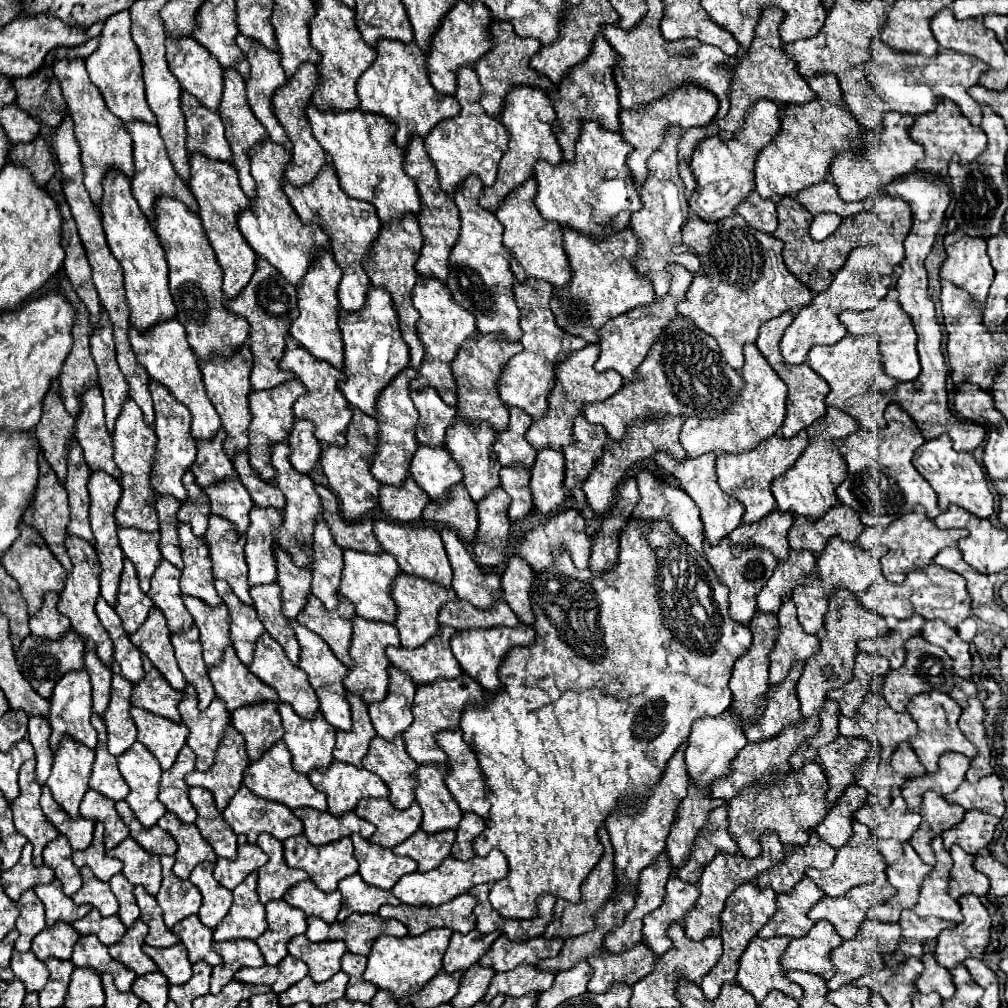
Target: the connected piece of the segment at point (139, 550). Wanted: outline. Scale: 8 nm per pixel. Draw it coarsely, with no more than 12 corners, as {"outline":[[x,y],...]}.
{"outline":[[118,529],[120,547],[134,563],[140,589],[162,561],[160,533]]}

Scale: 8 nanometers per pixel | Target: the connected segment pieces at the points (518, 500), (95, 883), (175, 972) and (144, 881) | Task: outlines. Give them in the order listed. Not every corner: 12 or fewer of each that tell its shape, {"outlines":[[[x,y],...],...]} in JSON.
{"outlines":[[[500,469],[502,489],[510,495],[510,521],[534,509],[530,471]],[[80,869],[84,885],[72,895],[76,905],[90,905],[104,917],[118,913],[110,885]],[[182,943],[166,949],[144,945],[170,985],[192,977]],[[132,837],[108,855],[124,863],[122,873],[150,895],[162,881],[160,857]]]}

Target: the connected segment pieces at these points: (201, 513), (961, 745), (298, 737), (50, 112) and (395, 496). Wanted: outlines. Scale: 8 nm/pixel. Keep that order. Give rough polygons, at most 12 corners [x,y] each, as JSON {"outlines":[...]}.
{"outlines":[[[194,473],[182,483],[188,501],[180,507],[178,521],[192,527],[196,537],[208,529],[208,495],[196,485]],[[940,691],[914,697],[912,739],[926,773],[948,751],[976,757],[958,727],[962,707]],[[288,703],[278,713],[294,769],[330,767],[336,729],[320,713],[310,721]],[[52,67],[18,77],[16,103],[40,123],[68,115]],[[412,477],[382,485],[380,507],[398,523],[418,521],[430,497]]]}

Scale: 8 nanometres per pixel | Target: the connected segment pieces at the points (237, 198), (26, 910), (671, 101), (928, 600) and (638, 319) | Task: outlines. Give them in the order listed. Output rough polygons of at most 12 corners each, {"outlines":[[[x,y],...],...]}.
{"outlines":[[[190,157],[190,189],[234,299],[256,269],[250,207],[230,163]],[[34,891],[16,905],[20,937],[16,951],[30,951],[30,941],[46,929],[44,905]],[[694,85],[648,105],[622,109],[622,137],[636,185],[648,157],[676,125],[704,127],[718,113],[716,97]],[[938,565],[882,577],[862,605],[882,617],[942,619],[972,613],[964,577]],[[670,265],[668,297],[600,329],[600,373],[636,381],[694,275]]]}

